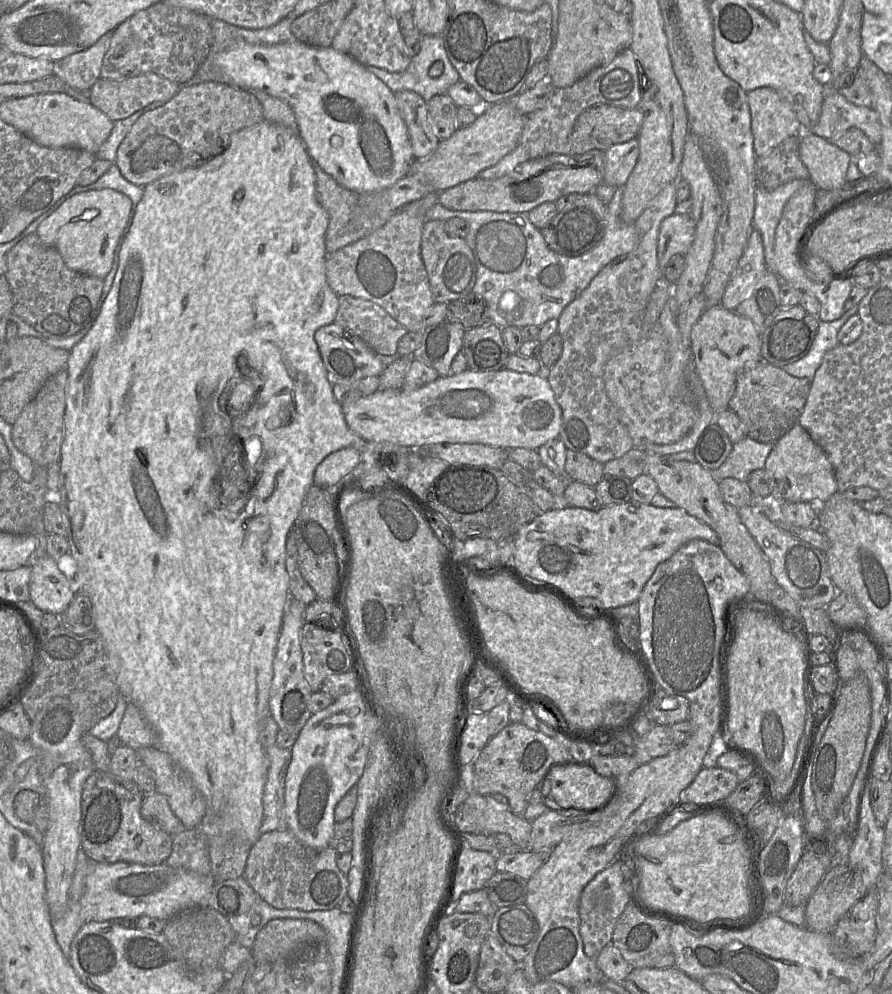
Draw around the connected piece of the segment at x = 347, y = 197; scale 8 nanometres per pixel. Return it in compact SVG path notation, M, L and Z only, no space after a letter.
M314 165L316 198L329 216L329 224L325 236L327 254L356 242L383 226L395 212L370 213L359 194L339 185L318 165Z

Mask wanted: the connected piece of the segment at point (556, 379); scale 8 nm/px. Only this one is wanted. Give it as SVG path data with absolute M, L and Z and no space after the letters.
M678 179L670 182L645 207L635 222L637 245L631 252L616 258L605 266L588 287L565 309L558 318L558 333L562 338L562 354L549 369L547 380L555 400L562 410L559 437L567 449L583 453L604 464L617 459L635 447L626 426L620 421L620 412L610 401L603 380L606 362L622 351L630 351L644 338L644 315L651 293L662 278L657 259L657 243L661 223L674 213Z

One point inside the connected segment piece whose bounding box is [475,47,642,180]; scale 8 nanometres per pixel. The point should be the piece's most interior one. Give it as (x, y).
(546, 131)

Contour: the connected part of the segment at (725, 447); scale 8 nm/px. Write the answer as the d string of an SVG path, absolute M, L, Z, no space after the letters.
M711 423L699 437L694 448L696 462L712 471L719 468L733 448L727 434L716 423Z

